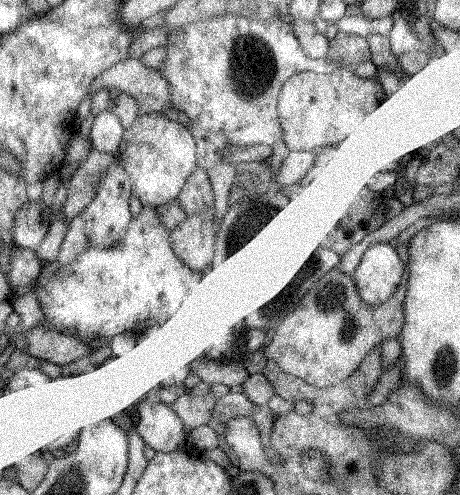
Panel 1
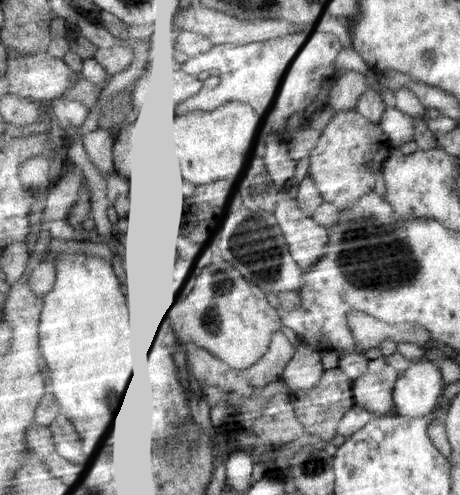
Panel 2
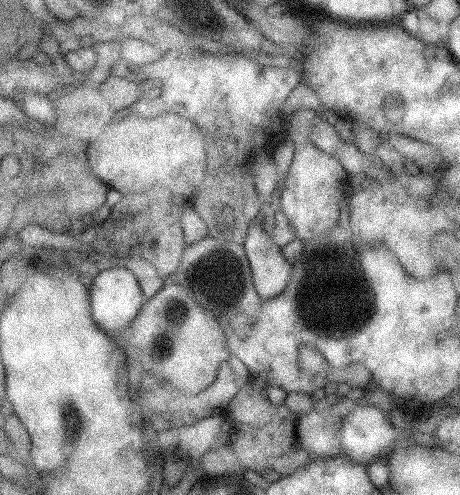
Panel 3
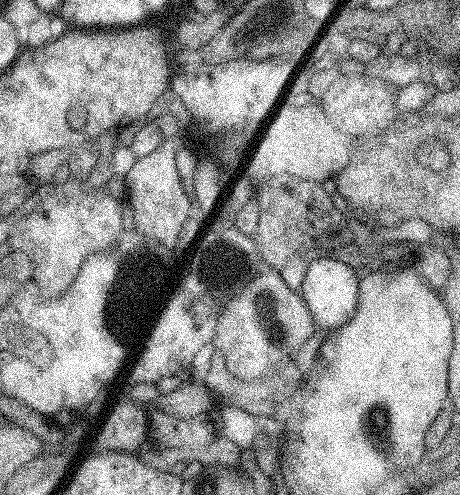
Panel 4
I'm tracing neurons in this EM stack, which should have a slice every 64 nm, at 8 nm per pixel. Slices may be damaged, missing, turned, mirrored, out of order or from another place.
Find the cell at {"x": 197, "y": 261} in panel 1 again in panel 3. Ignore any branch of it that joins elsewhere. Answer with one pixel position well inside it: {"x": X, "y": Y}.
{"x": 273, "y": 272}

